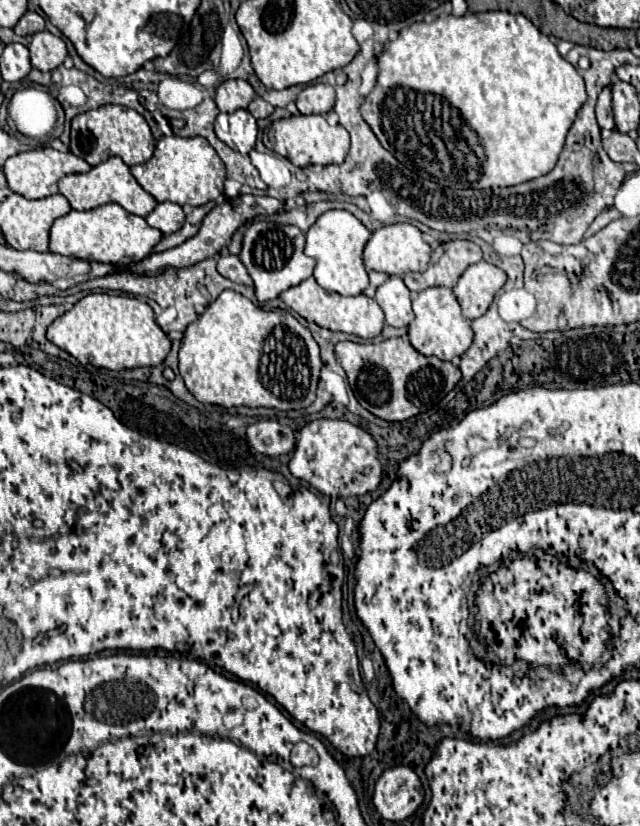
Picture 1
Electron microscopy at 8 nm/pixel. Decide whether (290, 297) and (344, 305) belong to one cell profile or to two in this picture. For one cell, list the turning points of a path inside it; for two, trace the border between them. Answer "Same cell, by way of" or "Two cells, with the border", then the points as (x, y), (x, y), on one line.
Same cell, by way of (340, 307)

